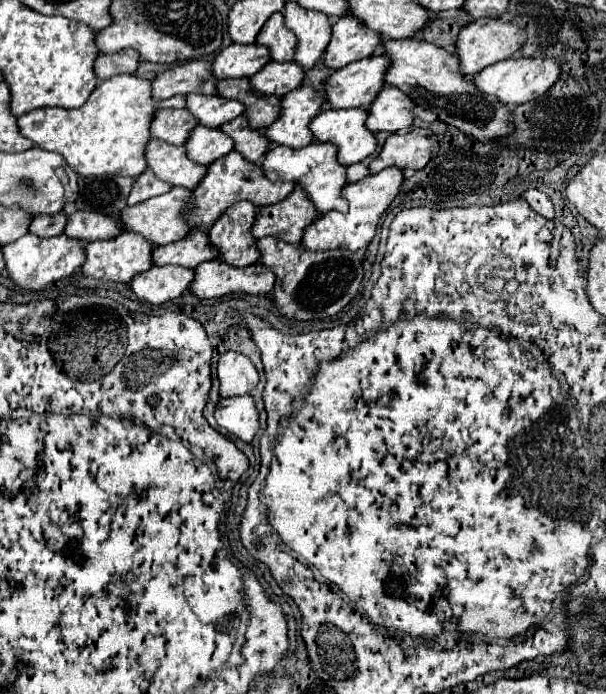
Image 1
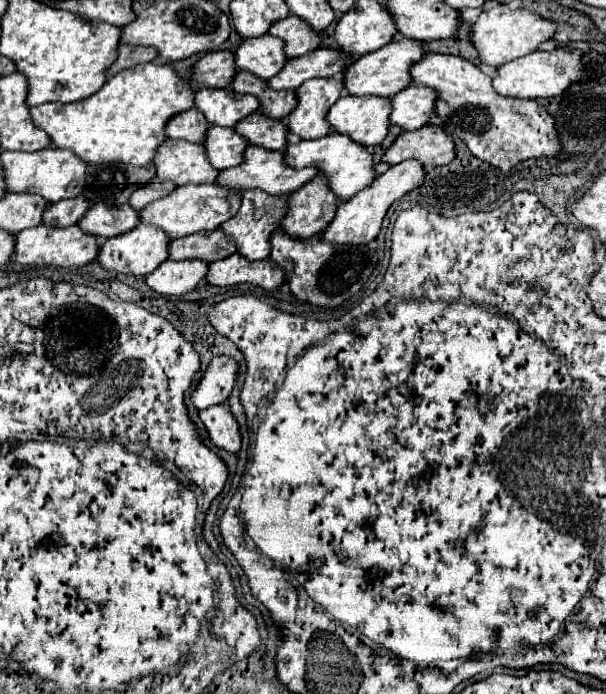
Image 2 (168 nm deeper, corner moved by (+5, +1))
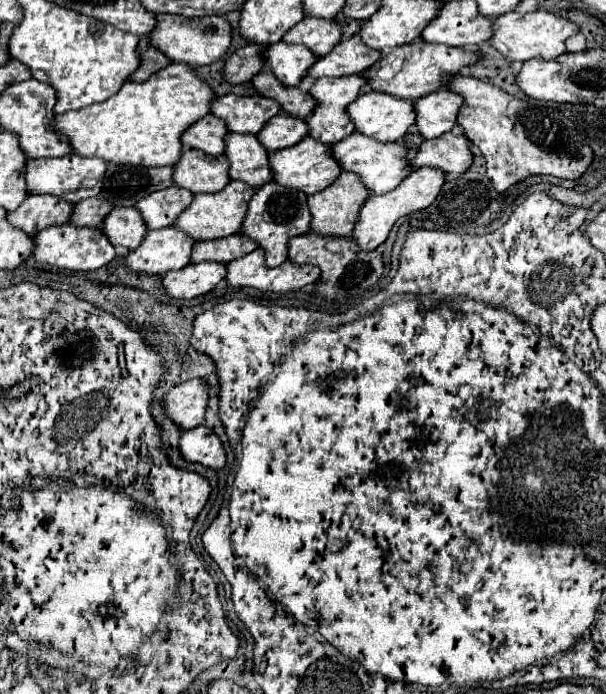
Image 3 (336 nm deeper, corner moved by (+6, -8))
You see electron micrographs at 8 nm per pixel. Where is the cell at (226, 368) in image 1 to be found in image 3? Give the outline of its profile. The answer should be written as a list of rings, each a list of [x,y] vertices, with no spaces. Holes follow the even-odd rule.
[[[195,378],[175,386],[165,394],[165,412],[181,428],[189,430],[205,422],[205,412],[209,404],[209,384],[205,378]]]

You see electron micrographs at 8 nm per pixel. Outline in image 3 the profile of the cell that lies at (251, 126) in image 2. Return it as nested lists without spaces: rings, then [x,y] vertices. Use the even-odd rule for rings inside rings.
[[[279,112],[271,120],[267,120],[267,124],[257,134],[257,140],[269,152],[275,152],[275,150],[289,148],[289,146],[301,142],[305,136],[307,136],[307,130],[305,130],[303,120],[297,120],[297,118],[289,116],[289,114]]]

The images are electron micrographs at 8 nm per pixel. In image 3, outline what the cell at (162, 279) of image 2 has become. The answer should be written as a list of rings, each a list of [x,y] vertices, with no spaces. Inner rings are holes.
[[[201,262],[201,264],[187,264],[181,270],[167,272],[161,280],[167,296],[179,298],[197,298],[207,294],[219,280],[223,280],[227,268],[219,262]]]

